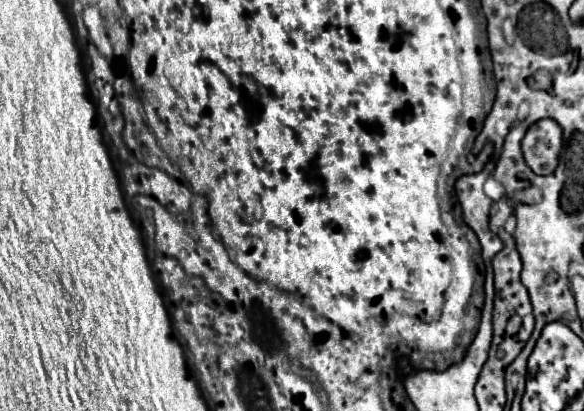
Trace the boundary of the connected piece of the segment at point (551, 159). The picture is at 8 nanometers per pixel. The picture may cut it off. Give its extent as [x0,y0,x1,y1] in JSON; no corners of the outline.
[522,119,562,175]

